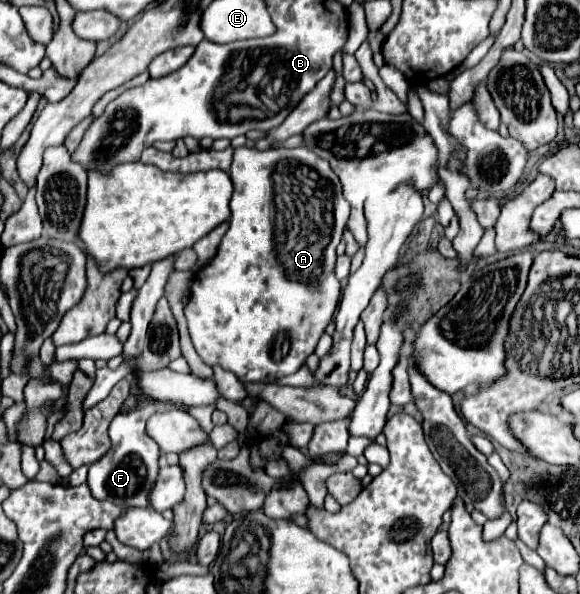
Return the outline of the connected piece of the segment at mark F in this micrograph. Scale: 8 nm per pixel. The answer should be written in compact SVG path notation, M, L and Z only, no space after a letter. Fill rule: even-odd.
M154 403L154 405L144 405L144 407L128 411L128 413L118 413L112 419L110 429L108 429L112 447L104 457L100 457L96 463L92 463L90 471L88 471L88 485L96 499L112 501L118 507L148 507L150 493L156 485L158 471L160 471L160 463L158 463L160 449L146 435L144 423L154 411L164 411L164 409L176 409L176 407Z

